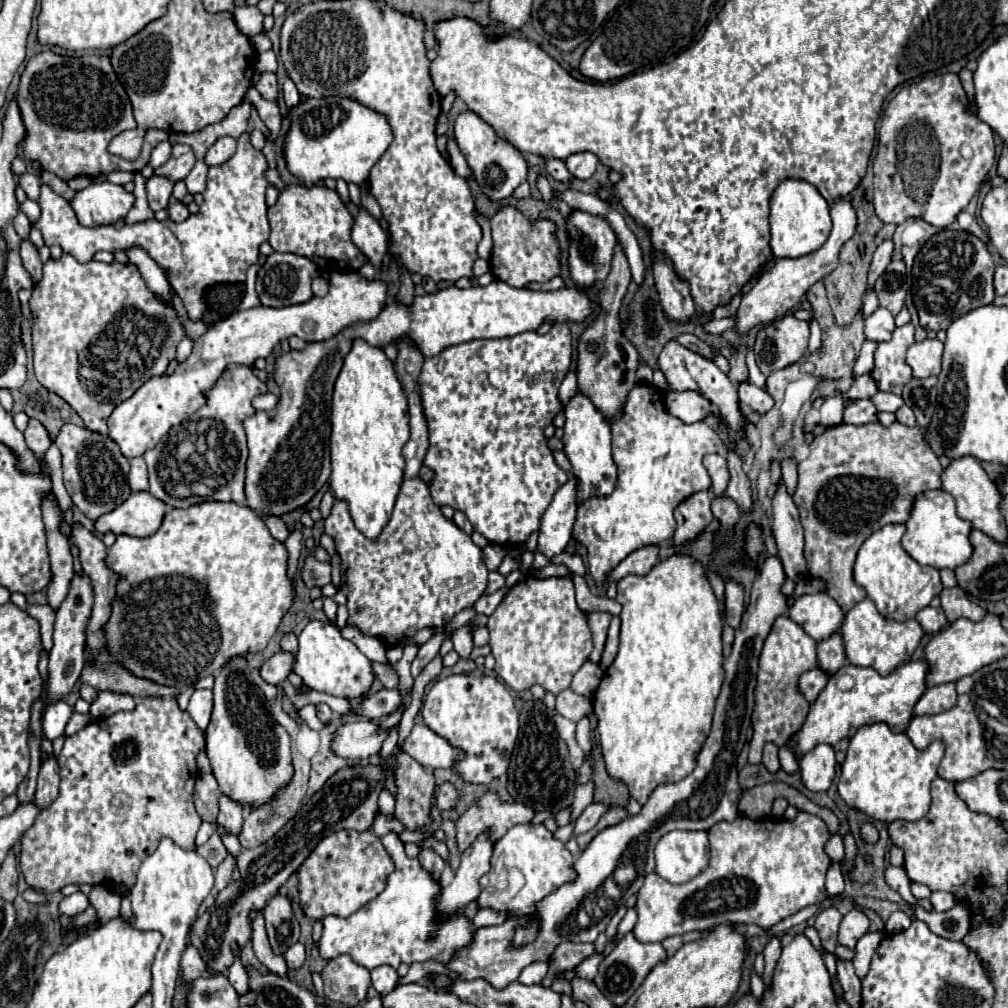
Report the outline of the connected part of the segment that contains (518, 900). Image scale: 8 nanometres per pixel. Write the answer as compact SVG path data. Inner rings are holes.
M515 825L511 827L501 841L493 847L491 857L491 871L481 879L481 895L477 897L479 909L493 909L493 911L509 911L509 917L523 917L527 923L525 927L517 927L511 947L521 949L535 941L539 931L537 921L537 903L559 889L561 885L573 881L577 877L573 873L573 855L565 849L561 841L553 837L543 825ZM513 875L521 875L519 885L509 885Z

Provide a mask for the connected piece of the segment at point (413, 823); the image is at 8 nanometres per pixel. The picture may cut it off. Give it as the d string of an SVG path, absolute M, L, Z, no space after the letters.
M407 753L397 755L397 807L395 817L409 829L419 829L429 823L431 797L435 793L435 779L429 769L419 765Z

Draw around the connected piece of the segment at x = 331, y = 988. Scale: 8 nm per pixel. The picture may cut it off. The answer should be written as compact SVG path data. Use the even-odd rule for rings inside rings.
M347 955L327 961L321 977L325 985L325 997L347 1007L361 1007L371 985L369 971Z

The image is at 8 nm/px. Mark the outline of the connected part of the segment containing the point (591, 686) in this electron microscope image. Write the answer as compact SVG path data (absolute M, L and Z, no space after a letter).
M585 661L581 665L581 669L573 675L571 691L591 699L595 695L595 689L597 689L601 677L603 677L603 669L597 663L593 663L593 661Z

